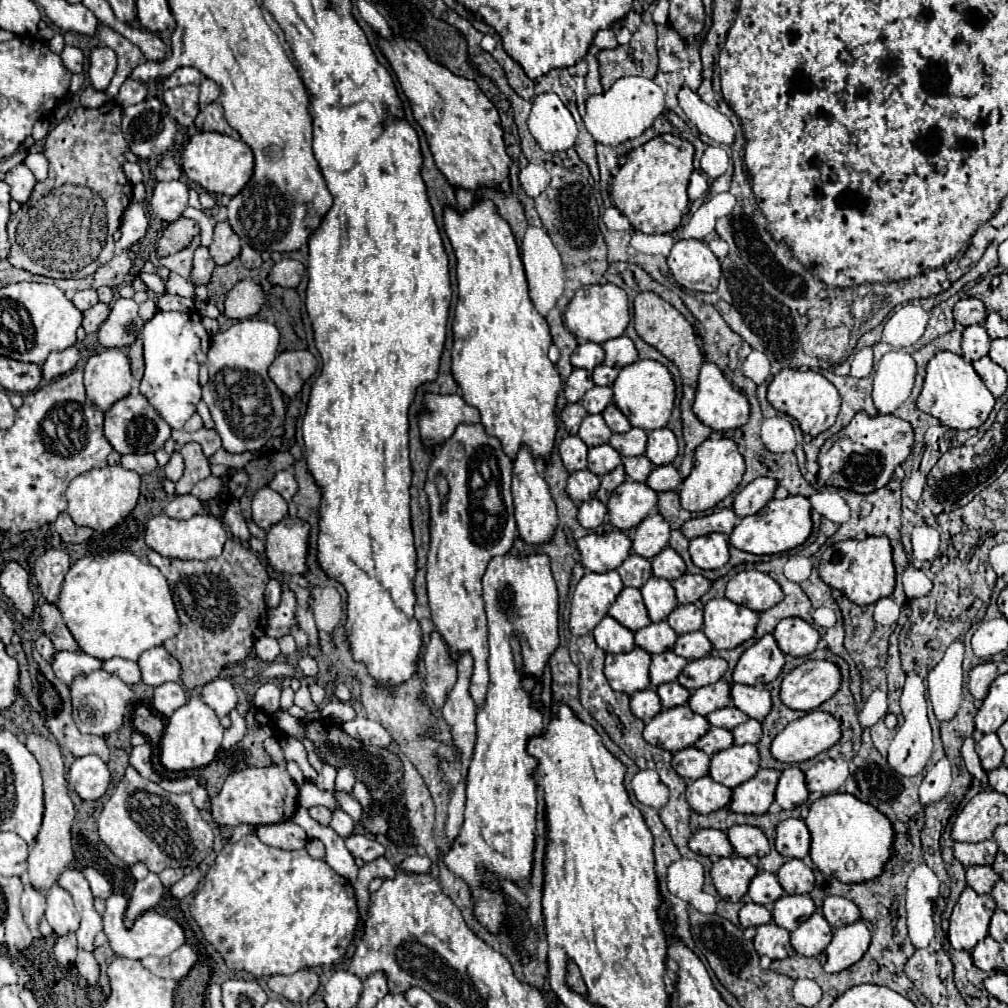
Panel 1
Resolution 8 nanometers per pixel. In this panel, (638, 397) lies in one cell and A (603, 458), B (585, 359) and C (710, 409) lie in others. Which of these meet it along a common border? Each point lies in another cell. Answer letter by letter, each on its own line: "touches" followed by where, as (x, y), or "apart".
A: apart
B: apart
C: apart

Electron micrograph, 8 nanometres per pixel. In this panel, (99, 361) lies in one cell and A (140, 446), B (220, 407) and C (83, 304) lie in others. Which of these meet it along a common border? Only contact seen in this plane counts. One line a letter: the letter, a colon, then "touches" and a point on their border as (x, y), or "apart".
A: touches (119, 399)
B: apart
C: apart

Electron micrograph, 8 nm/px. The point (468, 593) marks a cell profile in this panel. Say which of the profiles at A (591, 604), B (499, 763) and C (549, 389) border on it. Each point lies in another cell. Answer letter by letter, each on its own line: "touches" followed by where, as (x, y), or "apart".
A: apart
B: touches (486, 624)
C: touches (499, 440)

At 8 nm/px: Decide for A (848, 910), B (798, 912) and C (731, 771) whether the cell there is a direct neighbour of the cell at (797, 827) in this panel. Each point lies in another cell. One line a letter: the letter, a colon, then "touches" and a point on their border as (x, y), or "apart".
A: apart
B: apart
C: apart

